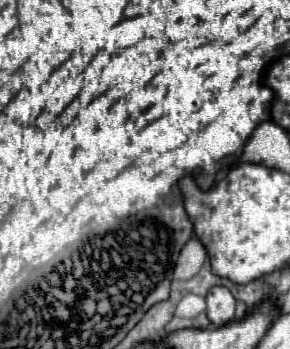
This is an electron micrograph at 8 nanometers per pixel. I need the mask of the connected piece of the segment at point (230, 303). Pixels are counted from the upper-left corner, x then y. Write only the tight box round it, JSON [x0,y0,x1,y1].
[206,287,236,327]

